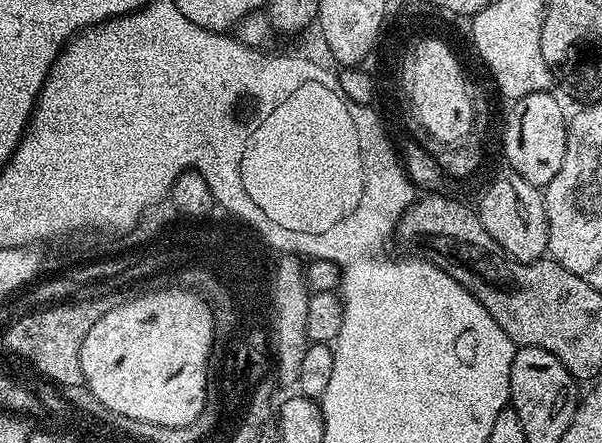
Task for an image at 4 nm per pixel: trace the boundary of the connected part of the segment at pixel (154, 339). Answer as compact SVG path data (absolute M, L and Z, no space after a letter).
M147 292L141 293L140 298L131 298L128 302L120 301L111 312L108 312L89 329L89 334L80 344L79 362L86 389L105 409L129 417L133 420L152 422L155 425L178 427L193 425L201 417L202 412L198 407L201 402L199 395L203 390L203 357L209 349L207 339L211 335L211 318L209 316L209 302L206 297L194 297L192 294L155 294L152 298Z

